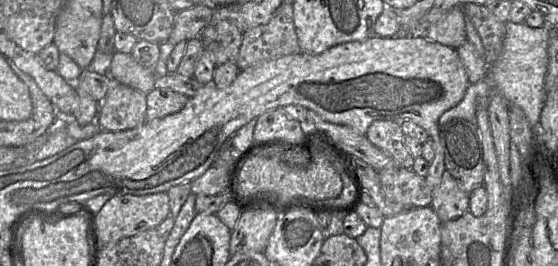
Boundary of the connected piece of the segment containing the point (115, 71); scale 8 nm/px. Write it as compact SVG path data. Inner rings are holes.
M114 52L110 69L113 79L120 84L134 88L143 94L156 89L156 75L153 69L141 66L131 54Z

